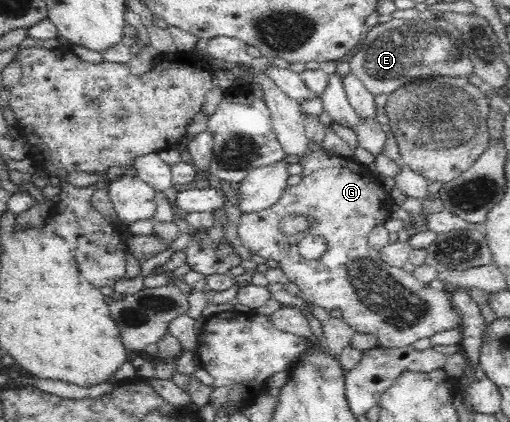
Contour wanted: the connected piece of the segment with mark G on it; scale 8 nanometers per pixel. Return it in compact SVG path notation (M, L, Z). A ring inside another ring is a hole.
M311 141L307 152L303 154L298 160L299 164L302 165L303 171L301 175L301 182L297 186L288 186L285 188L285 192L281 195L281 198L271 205L271 208L266 208L257 212L252 213L241 213L239 218L238 233L239 240L241 244L248 249L253 254L257 254L261 258L264 258L266 261L275 260L279 263L279 268L285 273L289 282L296 284L299 289L301 289L301 298L305 299L306 302L309 302L311 305L319 306L325 311L329 312L332 310L341 310L341 319L347 323L349 327L356 332L363 334L374 334L378 338L378 344L385 348L399 348L399 346L410 346L413 342L421 340L421 338L429 338L434 334L443 332L444 330L457 329L462 325L462 316L454 308L454 304L451 303L451 298L449 294L445 294L445 291L439 291L431 288L429 283L419 281L412 273L403 272L402 268L393 268L389 270L389 266L384 264L380 258L380 252L371 248L368 244L369 234L373 231L373 228L379 224L384 224L387 219L391 216L391 208L394 204L394 200L391 198L383 185L381 185L380 178L374 176L370 170L368 170L368 165L362 165L355 163L353 158L340 157L331 155L328 152L325 152L325 149L322 147L321 143ZM291 213L297 213L299 215L307 215L307 217L313 217L313 226L311 229L308 229L305 233L301 232L298 234L293 234L292 236L283 235L278 228L278 222L285 216ZM307 235L313 236L323 236L327 241L327 250L318 260L304 260L298 251L298 244L301 242Z

